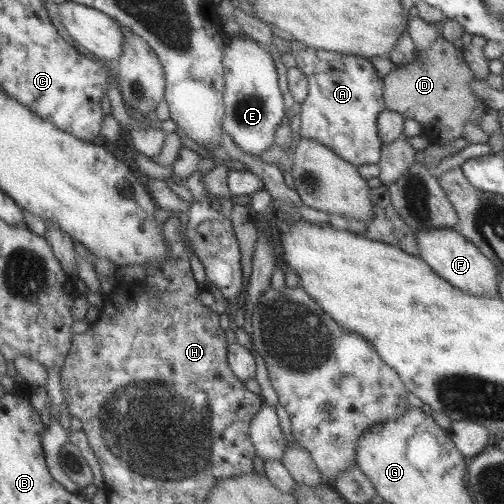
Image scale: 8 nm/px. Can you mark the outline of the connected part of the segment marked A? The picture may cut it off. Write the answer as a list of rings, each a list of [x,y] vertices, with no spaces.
[[[292,39],[289,42],[289,52],[308,80],[308,91],[305,100],[299,106],[299,138],[315,140],[341,159],[354,167],[361,164],[378,164],[381,152],[381,139],[377,135],[377,116],[385,109],[383,100],[383,81],[377,76],[373,65],[365,57],[342,55],[339,53],[311,48],[306,44]]]

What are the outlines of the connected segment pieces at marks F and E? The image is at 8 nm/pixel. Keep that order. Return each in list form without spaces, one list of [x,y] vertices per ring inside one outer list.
[[[453,227],[419,229],[419,231],[414,232],[414,238],[420,258],[424,260],[430,270],[433,270],[434,274],[443,278],[450,286],[480,298],[499,295],[497,292],[498,271],[491,260],[481,254],[471,242],[468,242]]]
[[[233,38],[223,49],[223,106],[222,130],[245,153],[260,156],[275,142],[275,129],[285,116],[283,97],[278,87],[277,66],[273,58],[253,40]]]

